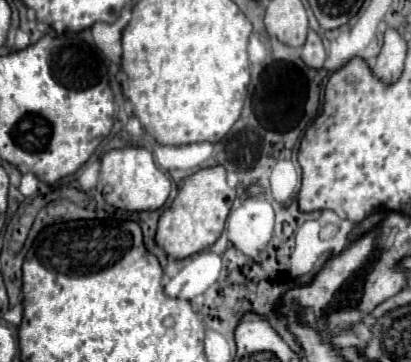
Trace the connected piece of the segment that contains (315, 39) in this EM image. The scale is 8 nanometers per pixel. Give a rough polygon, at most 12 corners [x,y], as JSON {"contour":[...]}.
{"contour":[[314,30],[302,46],[300,56],[308,68],[324,66],[326,50]]}

